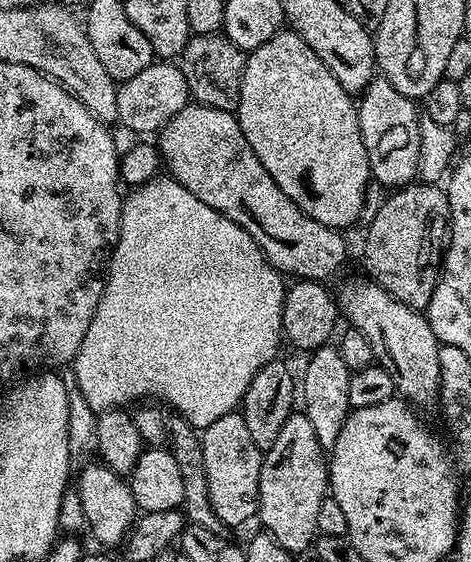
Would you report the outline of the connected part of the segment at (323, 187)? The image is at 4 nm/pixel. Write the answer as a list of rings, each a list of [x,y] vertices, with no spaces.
[[[288,28],[281,29],[271,36],[267,44],[248,51],[243,80],[239,88],[239,104],[235,115],[243,135],[259,158],[263,168],[271,172],[271,180],[287,192],[290,200],[311,220],[327,224],[332,230],[344,231],[367,206],[367,191],[371,186],[369,157],[367,148],[363,148],[363,136],[359,128],[357,115],[358,103],[354,95],[348,94],[331,76],[327,64],[319,60],[315,52],[298,34]]]

